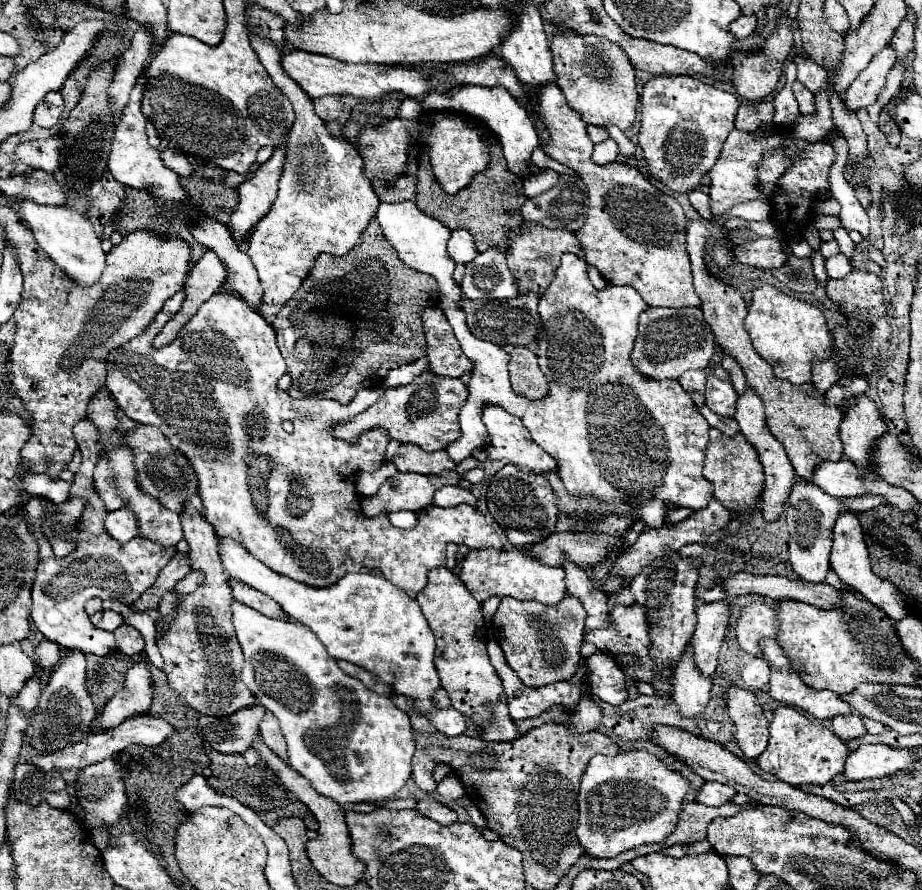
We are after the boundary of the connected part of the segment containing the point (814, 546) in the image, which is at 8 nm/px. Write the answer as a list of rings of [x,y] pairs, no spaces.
[[[798,480],[792,488],[790,500],[786,504],[786,522],[790,530],[790,540],[788,540],[788,552],[790,552],[790,566],[792,572],[798,576],[802,582],[810,584],[820,584],[824,582],[828,570],[830,570],[830,552],[833,544],[832,530],[840,512],[862,512],[868,508],[874,508],[882,504],[882,500],[864,496],[864,498],[834,498],[826,492],[822,492],[816,484],[802,482]]]

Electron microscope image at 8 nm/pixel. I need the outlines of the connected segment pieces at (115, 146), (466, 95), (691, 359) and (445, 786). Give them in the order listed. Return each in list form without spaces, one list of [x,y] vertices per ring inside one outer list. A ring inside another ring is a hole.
[[[142,72],[138,82],[136,82],[136,86],[134,86],[134,90],[132,90],[132,94],[130,94],[130,102],[126,104],[126,110],[122,110],[120,116],[116,118],[112,148],[110,148],[110,154],[108,154],[108,168],[110,168],[112,176],[118,182],[122,182],[124,186],[138,188],[138,190],[148,190],[158,204],[184,202],[188,198],[186,198],[186,192],[184,192],[184,188],[180,184],[178,174],[174,174],[174,170],[166,168],[162,158],[160,158],[160,150],[156,150],[156,148],[152,148],[148,144],[148,136],[146,136],[146,130],[144,130],[146,118],[144,118],[144,114],[140,110],[144,84],[146,84],[146,74]]]
[[[466,84],[466,86],[454,86],[444,94],[431,90],[422,101],[421,106],[423,110],[458,110],[458,112],[468,112],[470,116],[476,116],[498,136],[510,172],[514,172],[522,180],[526,180],[530,176],[528,162],[530,162],[532,150],[538,146],[538,132],[526,112],[526,108],[504,86],[488,88],[488,86]]]
[[[650,308],[642,312],[632,362],[650,378],[678,378],[686,370],[704,370],[716,352],[714,336],[700,308]]]
[[[448,776],[446,780],[442,780],[438,784],[438,794],[442,798],[446,798],[448,802],[452,802],[452,800],[458,800],[460,796],[464,796],[464,786],[458,780],[458,776]]]

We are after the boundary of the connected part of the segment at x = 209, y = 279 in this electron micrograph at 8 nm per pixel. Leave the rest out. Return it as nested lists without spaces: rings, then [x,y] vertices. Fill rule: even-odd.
[[[206,250],[206,254],[192,266],[190,276],[184,284],[184,292],[186,292],[186,300],[180,308],[180,312],[162,328],[162,332],[158,334],[158,338],[154,338],[154,348],[162,348],[166,344],[170,344],[178,330],[198,312],[198,308],[214,294],[222,288],[222,284],[226,282],[226,266],[222,264],[222,260],[212,252]]]

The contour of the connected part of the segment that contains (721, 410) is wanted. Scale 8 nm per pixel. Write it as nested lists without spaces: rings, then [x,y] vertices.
[[[708,374],[704,398],[706,398],[706,406],[712,412],[716,412],[720,416],[726,416],[726,418],[734,416],[738,398],[736,398],[736,392],[734,392],[730,380],[720,380],[718,376]]]

